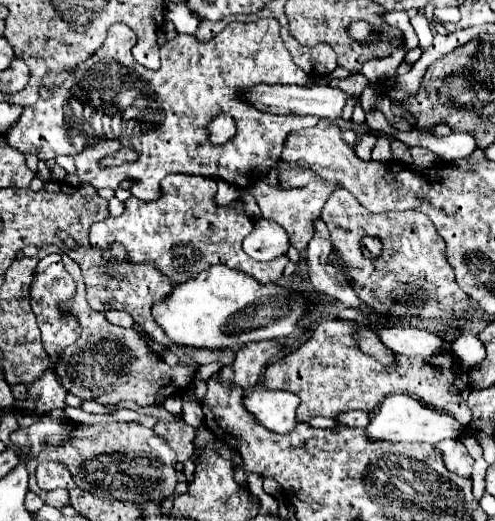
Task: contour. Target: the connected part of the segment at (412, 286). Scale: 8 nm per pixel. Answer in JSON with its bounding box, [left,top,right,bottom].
[321,189,473,321]

